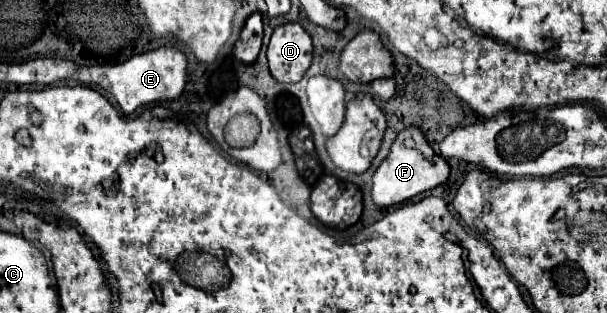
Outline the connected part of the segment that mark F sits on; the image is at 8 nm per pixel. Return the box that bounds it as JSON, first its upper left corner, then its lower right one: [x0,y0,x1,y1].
[372,127,450,207]

